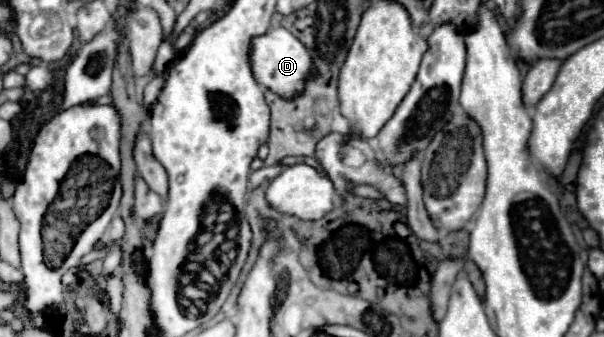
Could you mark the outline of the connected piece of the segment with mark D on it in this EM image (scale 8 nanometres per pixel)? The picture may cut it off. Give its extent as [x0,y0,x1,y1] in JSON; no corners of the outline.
[250,27,314,97]

